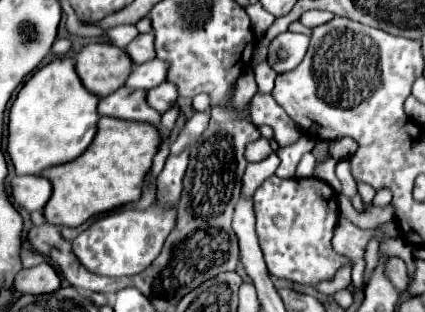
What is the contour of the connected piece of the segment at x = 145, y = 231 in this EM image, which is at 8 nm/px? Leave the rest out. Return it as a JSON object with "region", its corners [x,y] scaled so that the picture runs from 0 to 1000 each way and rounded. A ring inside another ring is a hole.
{"region":[[[367,651],[344,676],[282,676],[249,696],[226,702],[202,740],[193,740],[174,772],[169,798],[188,843],[231,881],[249,888],[287,888],[320,881],[339,869],[367,817],[376,817],[381,779],[409,728],[409,663],[400,676],[381,676]]]}

